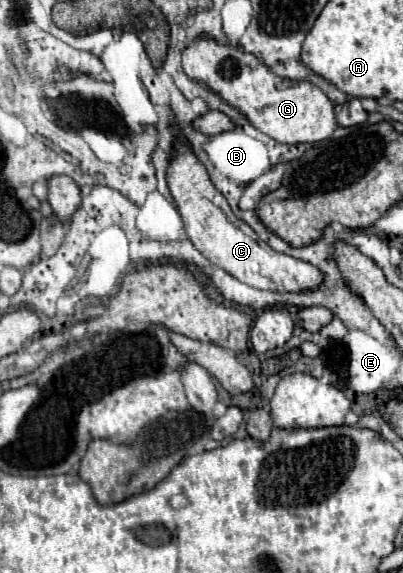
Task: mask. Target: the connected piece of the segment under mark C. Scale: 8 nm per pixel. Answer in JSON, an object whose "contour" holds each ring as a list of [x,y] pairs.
{"contour":[[[178,134],[176,138],[176,154],[168,164],[166,180],[190,242],[210,262],[236,276],[240,282],[260,290],[310,290],[310,286],[318,286],[322,274],[318,274],[314,266],[272,250],[244,220],[234,216],[226,198],[212,184],[206,166],[200,162],[184,134]]]}

